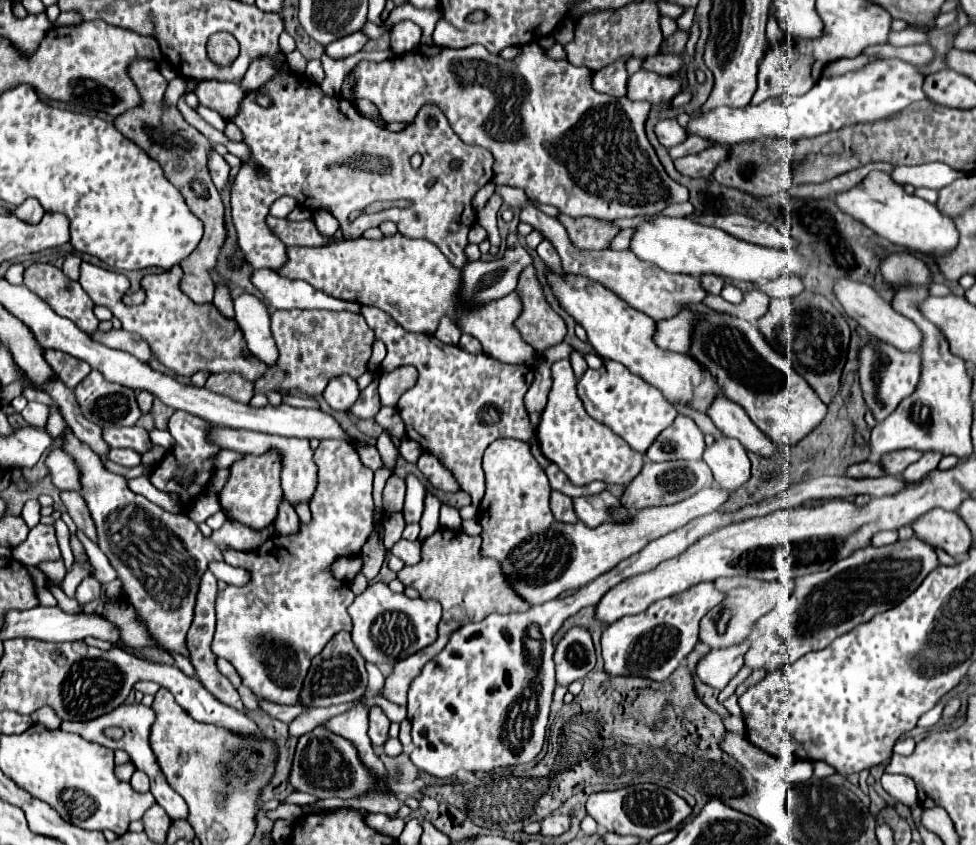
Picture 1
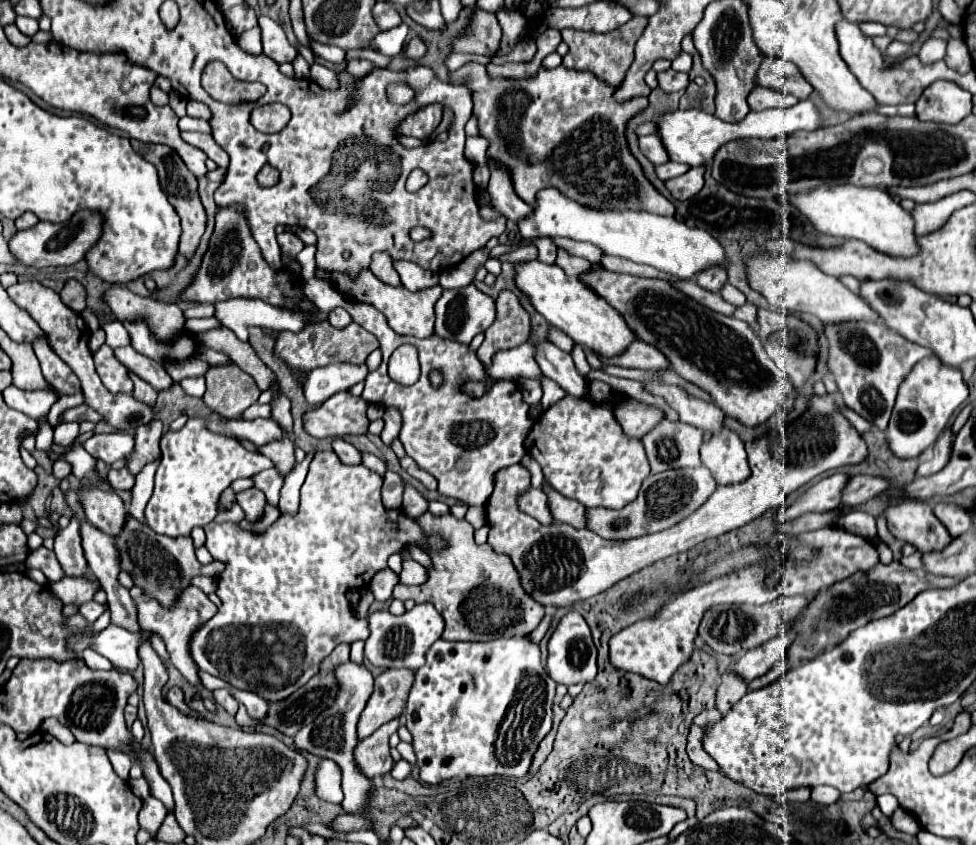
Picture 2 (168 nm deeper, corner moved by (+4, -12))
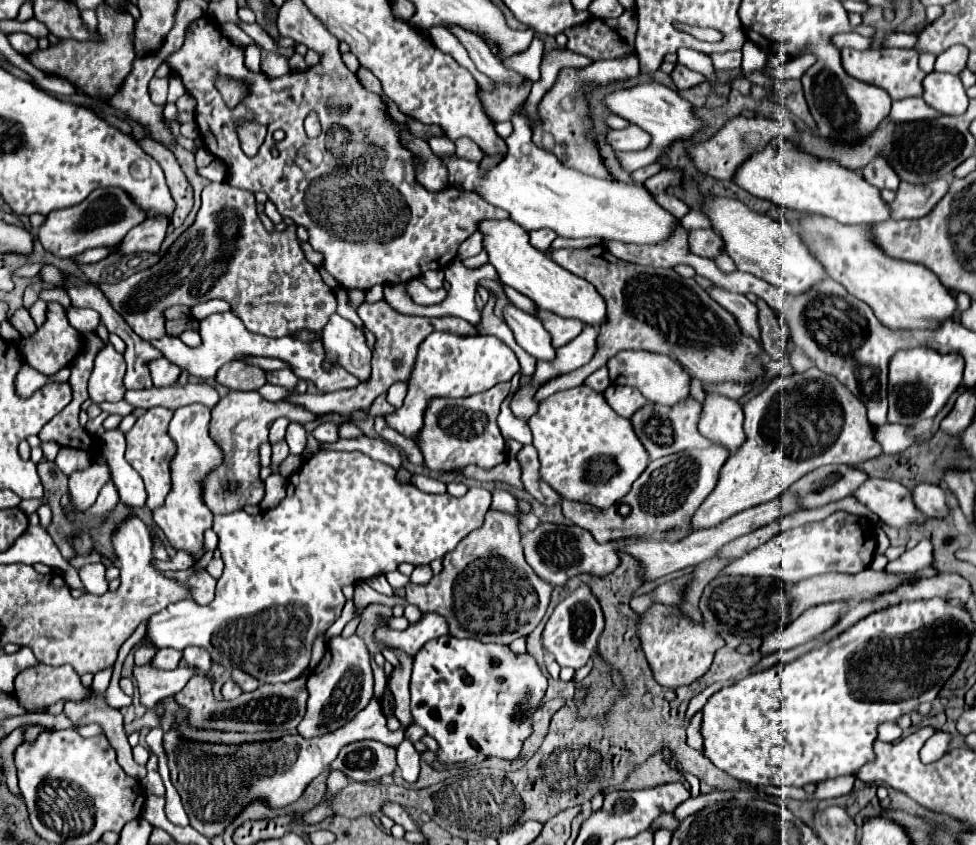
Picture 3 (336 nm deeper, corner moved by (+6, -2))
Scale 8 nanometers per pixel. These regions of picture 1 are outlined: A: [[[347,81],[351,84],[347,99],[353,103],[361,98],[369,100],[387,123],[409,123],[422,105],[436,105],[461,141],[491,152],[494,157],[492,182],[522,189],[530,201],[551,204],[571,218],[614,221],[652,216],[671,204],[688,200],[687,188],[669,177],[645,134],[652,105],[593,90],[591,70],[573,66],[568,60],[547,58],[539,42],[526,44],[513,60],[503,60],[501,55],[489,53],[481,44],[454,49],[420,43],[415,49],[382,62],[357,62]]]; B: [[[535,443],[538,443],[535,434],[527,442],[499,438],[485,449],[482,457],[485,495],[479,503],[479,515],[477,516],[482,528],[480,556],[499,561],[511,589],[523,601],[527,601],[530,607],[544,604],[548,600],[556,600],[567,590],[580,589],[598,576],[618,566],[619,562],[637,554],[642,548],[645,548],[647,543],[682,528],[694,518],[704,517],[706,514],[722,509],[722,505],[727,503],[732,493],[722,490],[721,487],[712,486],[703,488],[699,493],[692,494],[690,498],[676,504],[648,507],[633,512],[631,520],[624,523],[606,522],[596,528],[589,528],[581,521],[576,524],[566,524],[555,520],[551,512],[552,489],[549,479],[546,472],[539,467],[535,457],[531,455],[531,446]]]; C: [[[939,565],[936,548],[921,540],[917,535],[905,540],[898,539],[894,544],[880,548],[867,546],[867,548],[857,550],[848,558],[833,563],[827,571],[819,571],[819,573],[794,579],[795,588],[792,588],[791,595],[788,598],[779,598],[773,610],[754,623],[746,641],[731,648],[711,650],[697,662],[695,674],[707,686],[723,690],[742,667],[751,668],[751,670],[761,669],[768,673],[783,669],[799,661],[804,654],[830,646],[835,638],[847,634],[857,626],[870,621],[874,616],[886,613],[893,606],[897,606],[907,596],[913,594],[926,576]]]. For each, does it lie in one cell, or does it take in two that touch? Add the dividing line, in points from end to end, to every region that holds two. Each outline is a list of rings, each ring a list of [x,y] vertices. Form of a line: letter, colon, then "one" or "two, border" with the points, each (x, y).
A: one
B: one
C: two, border (746, 641), (748, 647), (743, 657), (744, 666)

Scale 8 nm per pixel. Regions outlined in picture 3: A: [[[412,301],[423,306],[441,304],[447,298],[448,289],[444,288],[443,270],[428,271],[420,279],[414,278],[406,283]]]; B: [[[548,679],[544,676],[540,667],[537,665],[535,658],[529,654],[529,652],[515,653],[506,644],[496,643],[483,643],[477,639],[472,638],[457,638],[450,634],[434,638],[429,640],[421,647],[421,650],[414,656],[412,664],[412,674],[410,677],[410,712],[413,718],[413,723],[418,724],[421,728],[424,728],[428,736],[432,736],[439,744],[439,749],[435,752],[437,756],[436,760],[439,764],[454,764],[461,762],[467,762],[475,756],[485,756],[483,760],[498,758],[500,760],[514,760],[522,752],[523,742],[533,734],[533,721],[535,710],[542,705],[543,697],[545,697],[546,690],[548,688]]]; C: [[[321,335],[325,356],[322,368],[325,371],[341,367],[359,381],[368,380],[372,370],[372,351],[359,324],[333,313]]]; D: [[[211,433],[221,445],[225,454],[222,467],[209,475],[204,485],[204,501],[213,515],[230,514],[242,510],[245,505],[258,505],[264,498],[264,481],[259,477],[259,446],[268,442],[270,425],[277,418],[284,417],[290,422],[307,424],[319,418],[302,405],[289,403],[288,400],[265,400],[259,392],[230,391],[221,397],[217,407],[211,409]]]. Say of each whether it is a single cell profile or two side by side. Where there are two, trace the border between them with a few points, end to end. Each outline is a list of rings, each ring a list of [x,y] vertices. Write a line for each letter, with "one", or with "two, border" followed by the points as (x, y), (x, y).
A: two, border (421, 278), (421, 282), (430, 289), (443, 287)
B: one
C: one
D: one

